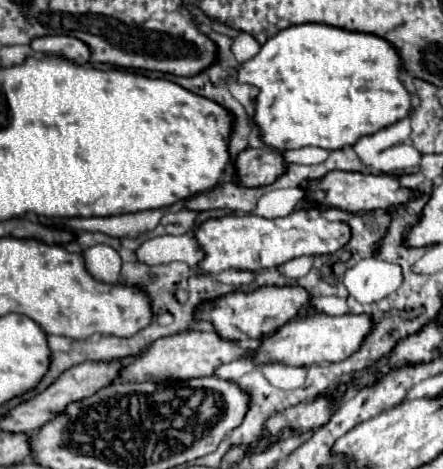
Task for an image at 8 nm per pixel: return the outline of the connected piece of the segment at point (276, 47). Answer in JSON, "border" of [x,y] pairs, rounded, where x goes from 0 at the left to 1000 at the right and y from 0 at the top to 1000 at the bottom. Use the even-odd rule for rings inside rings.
{"border":[[[686,49],[650,58],[609,79],[591,96],[587,113],[546,139],[537,151],[537,173],[578,181],[587,190],[578,207],[573,262],[587,271],[587,296],[605,313],[650,322],[704,309],[749,322],[804,309],[808,296],[844,288],[849,279],[930,241],[930,203],[903,168],[912,151],[907,143],[912,130],[903,113],[853,75],[786,66],[727,49]]]}

